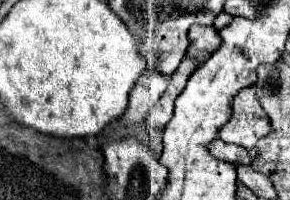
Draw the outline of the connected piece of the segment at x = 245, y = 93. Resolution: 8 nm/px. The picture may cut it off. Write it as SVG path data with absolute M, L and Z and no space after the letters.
M250 86L240 90L232 100L232 118L220 128L218 138L250 150L262 136L268 136L268 132L272 130L256 98L256 88Z

